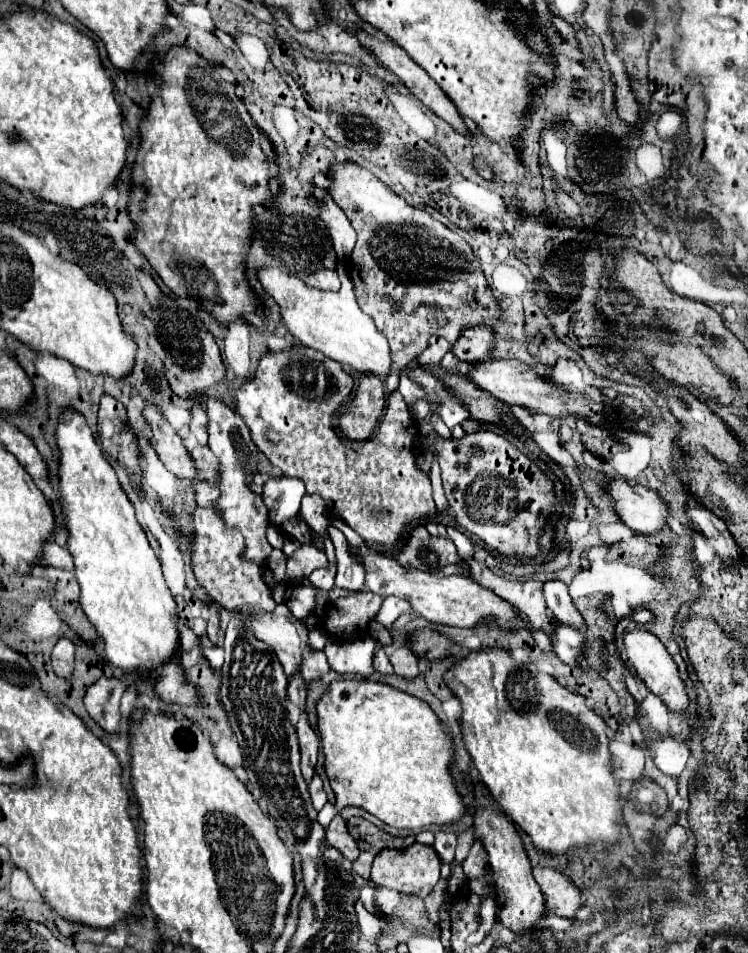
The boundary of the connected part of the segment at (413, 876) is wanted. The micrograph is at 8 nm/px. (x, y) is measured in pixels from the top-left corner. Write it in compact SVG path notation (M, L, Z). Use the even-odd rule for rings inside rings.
M412 844L404 850L382 850L372 864L372 882L376 886L386 886L404 894L414 894L420 898L426 898L436 882L440 880L440 858L432 846L424 844Z

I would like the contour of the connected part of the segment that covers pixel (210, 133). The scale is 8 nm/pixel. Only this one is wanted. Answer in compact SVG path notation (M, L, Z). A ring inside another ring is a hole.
M174 48L168 52L166 56L166 64L164 64L164 72L170 72L168 78L164 78L166 82L162 84L162 90L160 90L160 96L154 96L152 100L152 106L146 114L146 118L142 120L140 124L140 132L142 132L142 148L136 156L136 162L134 162L134 172L132 172L132 184L134 184L134 196L132 196L132 202L128 206L130 210L130 218L132 222L138 224L138 230L134 234L134 244L138 246L138 250L148 258L148 262L152 264L152 268L160 274L160 278L164 280L164 284L176 294L182 298L188 298L188 300L194 300L198 302L198 306L202 310L206 310L210 316L214 316L214 320L222 326L228 326L232 322L236 322L238 318L244 320L244 314L254 314L260 306L258 298L254 296L250 284L248 284L248 278L246 278L246 256L248 256L248 250L252 246L252 238L254 238L254 208L256 204L264 204L264 202L272 202L274 198L274 192L270 188L270 166L268 166L268 156L264 154L262 146L260 146L260 130L258 126L252 122L242 98L236 94L236 86L222 80L218 70L214 68L212 62L204 60L202 56L198 56L196 52L188 50L188 48ZM140 186L146 188L148 196L146 198L140 198Z

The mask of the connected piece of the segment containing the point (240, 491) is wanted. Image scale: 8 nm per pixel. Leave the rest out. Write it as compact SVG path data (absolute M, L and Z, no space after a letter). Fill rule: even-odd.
M204 396L206 412L208 412L208 436L210 436L210 450L216 454L220 462L220 478L216 482L216 488L220 492L218 500L214 502L214 510L228 526L228 530L236 530L244 538L244 562L256 562L258 566L264 566L270 552L274 550L266 538L266 530L270 526L268 522L268 508L264 506L262 496L254 494L250 484L252 476L258 470L258 462L262 452L258 446L254 446L252 436L248 434L248 426L244 420L226 404L220 404L216 398Z

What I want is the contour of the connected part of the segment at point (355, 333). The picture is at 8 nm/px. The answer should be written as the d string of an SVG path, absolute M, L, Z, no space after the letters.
M340 254L343 264L337 269L337 273L342 285L338 292L314 290L314 288L306 286L300 278L294 278L294 276L282 272L280 268L260 268L258 278L260 278L262 286L280 304L286 328L304 346L322 352L324 356L348 366L350 370L354 370L358 374L376 374L386 380L388 374L392 372L392 352L390 352L390 346L388 346L388 340L384 338L384 334L380 334L380 330L376 330L376 324L372 322L372 318L368 318L356 302L353 283L345 264L349 255Z

